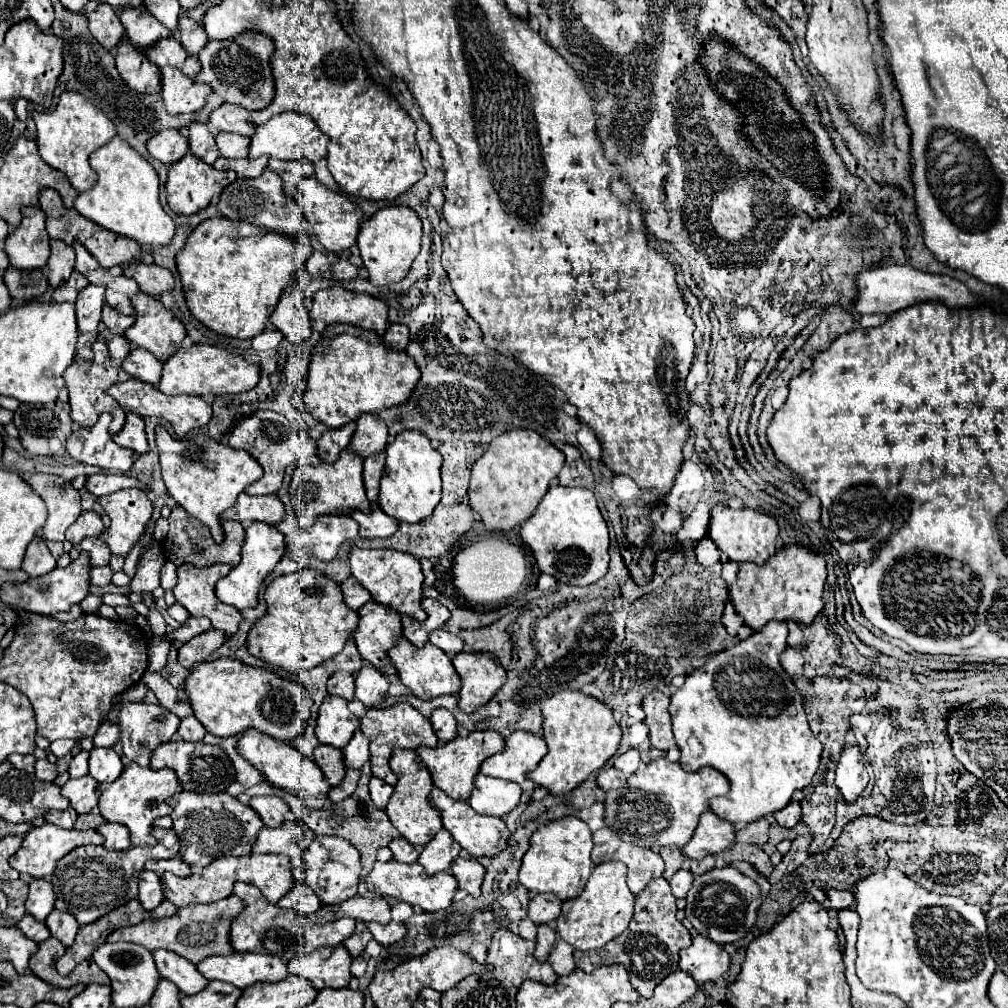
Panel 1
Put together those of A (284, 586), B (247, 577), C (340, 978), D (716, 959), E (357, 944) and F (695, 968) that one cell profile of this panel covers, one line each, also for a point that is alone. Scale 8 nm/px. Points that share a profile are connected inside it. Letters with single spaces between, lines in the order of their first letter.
A
B
C
D F
E

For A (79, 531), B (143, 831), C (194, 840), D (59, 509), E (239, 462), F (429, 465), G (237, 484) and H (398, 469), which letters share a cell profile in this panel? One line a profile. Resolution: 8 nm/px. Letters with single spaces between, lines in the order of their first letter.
A
B
C
D
E G
F H

